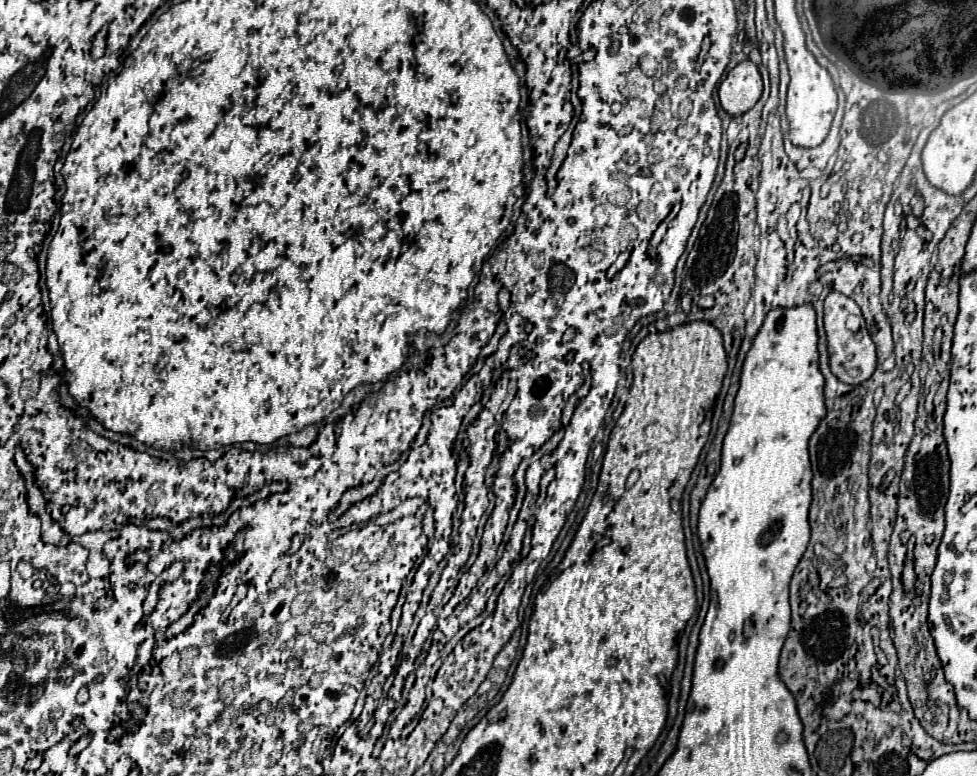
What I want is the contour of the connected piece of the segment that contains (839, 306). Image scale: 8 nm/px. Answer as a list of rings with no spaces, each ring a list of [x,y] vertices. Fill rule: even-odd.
[[[830,291],[824,299],[824,327],[828,335],[828,353],[830,353],[832,373],[848,385],[860,385],[868,381],[876,369],[876,347],[870,339],[860,307],[850,297],[838,291]]]

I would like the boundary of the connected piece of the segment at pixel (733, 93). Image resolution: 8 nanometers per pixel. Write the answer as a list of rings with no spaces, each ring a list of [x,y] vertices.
[[[744,59],[734,69],[730,69],[718,89],[720,103],[730,115],[746,113],[756,105],[760,95],[762,75],[758,71],[758,65],[750,59]]]

